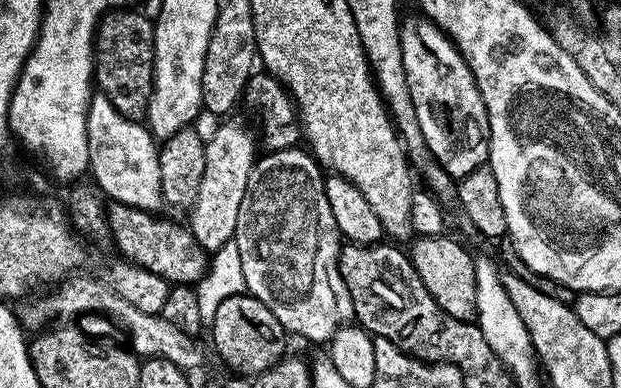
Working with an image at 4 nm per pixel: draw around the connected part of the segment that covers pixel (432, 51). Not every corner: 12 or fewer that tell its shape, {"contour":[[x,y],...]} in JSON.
{"contour":[[404,17],[403,67],[431,156],[487,162],[489,116],[458,46]]}

